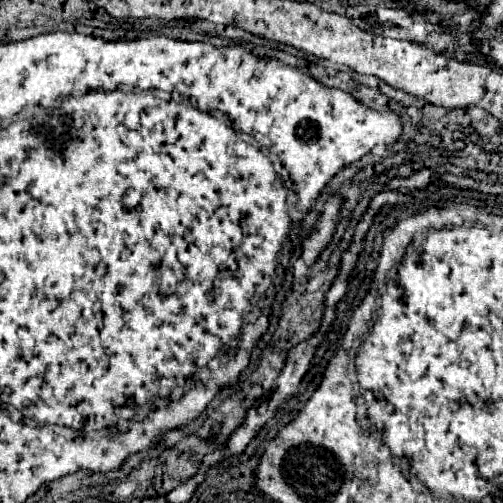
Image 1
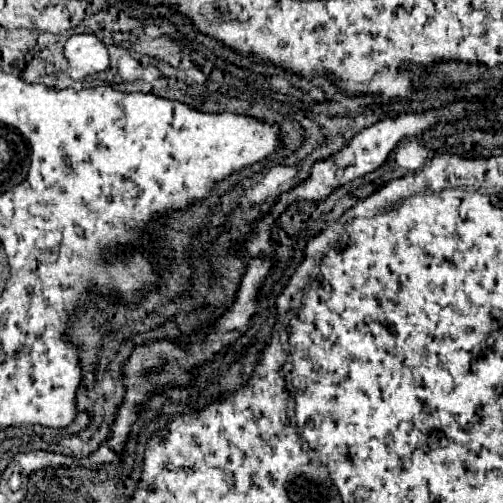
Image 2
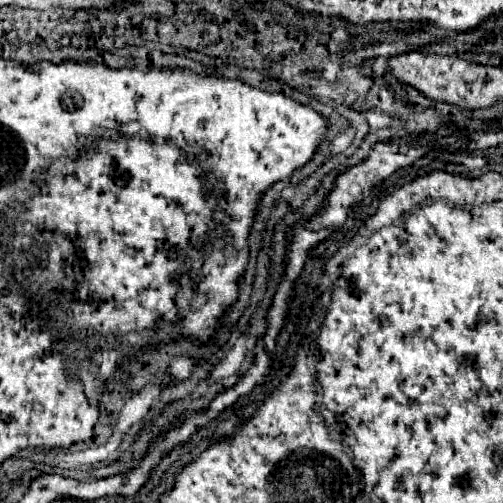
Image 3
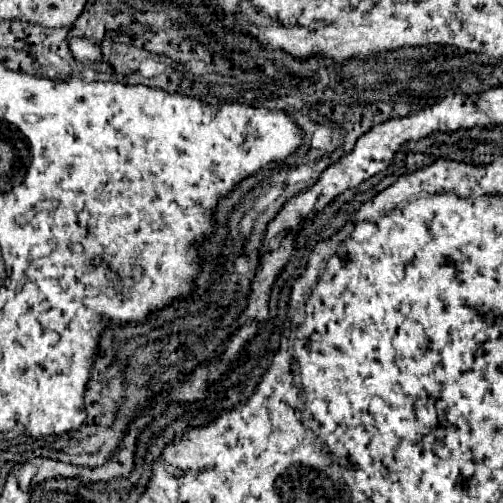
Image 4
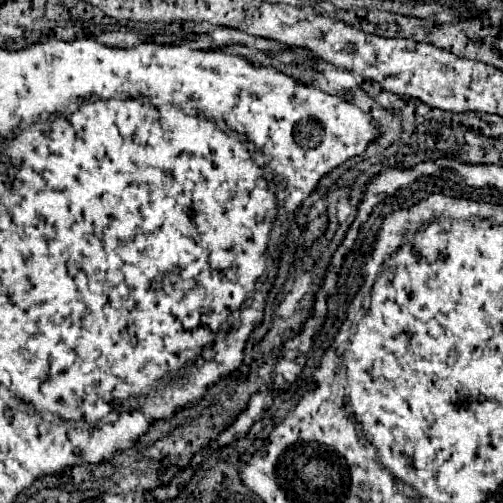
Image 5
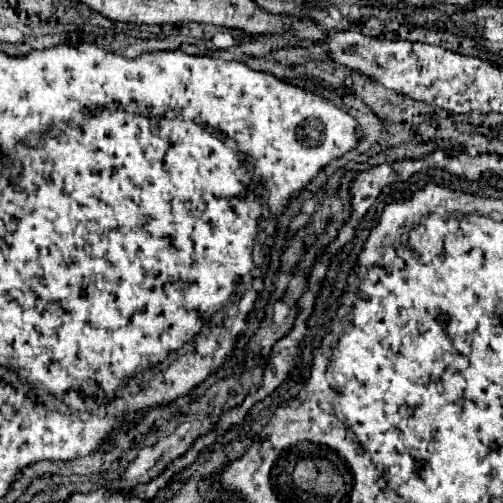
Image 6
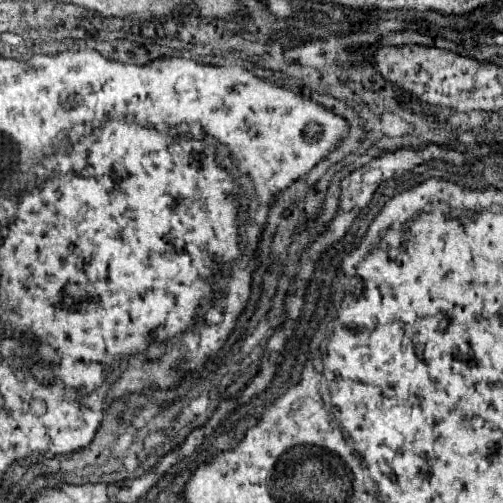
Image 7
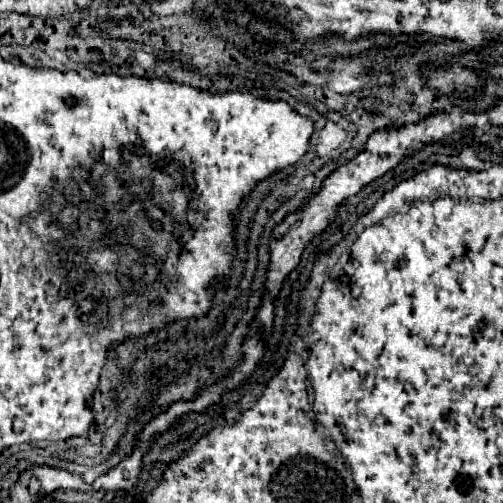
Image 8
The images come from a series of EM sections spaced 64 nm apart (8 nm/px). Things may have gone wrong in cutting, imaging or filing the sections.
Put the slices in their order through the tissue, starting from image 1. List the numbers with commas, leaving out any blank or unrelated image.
1, 5, 6, 7, 3, 8, 4, 2

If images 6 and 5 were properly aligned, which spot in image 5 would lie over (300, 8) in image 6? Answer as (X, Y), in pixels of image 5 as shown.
(300, 8)

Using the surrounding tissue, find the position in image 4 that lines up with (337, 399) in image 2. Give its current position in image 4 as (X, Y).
(337, 399)

